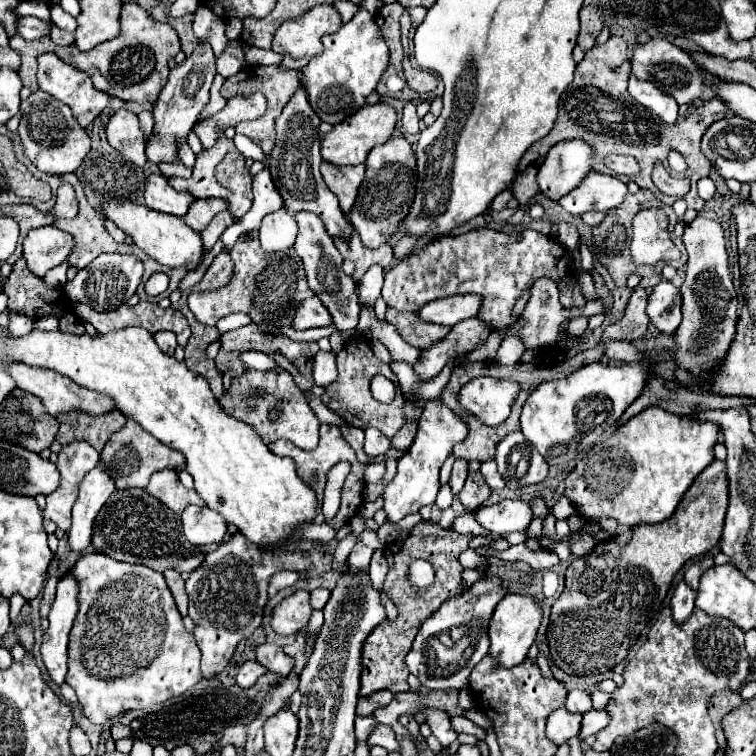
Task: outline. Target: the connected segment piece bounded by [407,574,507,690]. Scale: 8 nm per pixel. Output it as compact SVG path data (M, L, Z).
M485 576L463 594L449 598L433 616L429 616L407 654L407 666L429 690L463 690L469 686L469 672L489 652L487 628L499 600L507 594L507 582L499 576Z

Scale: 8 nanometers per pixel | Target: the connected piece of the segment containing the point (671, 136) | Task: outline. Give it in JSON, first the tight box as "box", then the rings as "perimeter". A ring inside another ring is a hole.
{"box":[519,36,733,208],"perimeter":[[[611,36],[605,44],[591,48],[585,58],[577,64],[575,68],[575,78],[573,82],[567,86],[567,90],[561,94],[559,100],[559,116],[557,116],[557,124],[553,126],[551,134],[537,140],[521,158],[519,162],[519,170],[525,170],[529,164],[533,164],[537,158],[547,156],[549,148],[555,146],[557,142],[563,140],[583,140],[587,142],[593,152],[595,152],[595,162],[593,168],[595,172],[608,173],[609,170],[603,164],[605,154],[627,154],[633,156],[639,166],[641,172],[635,174],[631,180],[635,184],[639,184],[639,188],[647,188],[653,190],[653,194],[658,196],[658,200],[667,205],[677,201],[676,196],[663,196],[653,184],[651,184],[651,170],[653,170],[653,162],[661,160],[663,164],[667,164],[667,156],[671,150],[679,150],[681,156],[685,158],[687,164],[691,164],[691,192],[687,196],[683,196],[683,200],[691,206],[691,208],[703,208],[703,200],[697,194],[697,182],[705,176],[711,174],[711,166],[709,160],[701,154],[699,142],[701,142],[701,134],[705,134],[705,130],[721,118],[731,118],[733,112],[719,100],[707,100],[703,106],[689,106],[687,114],[681,114],[677,118],[675,124],[665,124],[661,122],[653,112],[645,110],[641,104],[637,104],[629,92],[627,92],[627,80],[629,80],[629,54],[627,54],[627,44],[621,36]]]}

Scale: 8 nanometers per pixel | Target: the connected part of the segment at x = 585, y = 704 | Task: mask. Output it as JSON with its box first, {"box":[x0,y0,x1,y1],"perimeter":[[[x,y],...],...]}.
{"box":[565,690,593,712],"perimeter":[[[571,690],[569,696],[567,696],[567,702],[565,702],[567,710],[569,712],[589,712],[593,708],[593,702],[591,702],[591,696],[587,692],[581,692],[581,690]]]}

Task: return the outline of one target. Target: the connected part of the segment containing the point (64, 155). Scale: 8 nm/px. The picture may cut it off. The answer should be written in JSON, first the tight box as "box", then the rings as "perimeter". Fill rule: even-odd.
{"box":[17,90,91,174],"perimeter":[[[43,90],[33,92],[27,100],[21,102],[21,124],[17,134],[21,138],[25,156],[35,164],[39,172],[45,174],[75,172],[91,148],[91,140],[73,118],[71,108],[45,94]]]}

